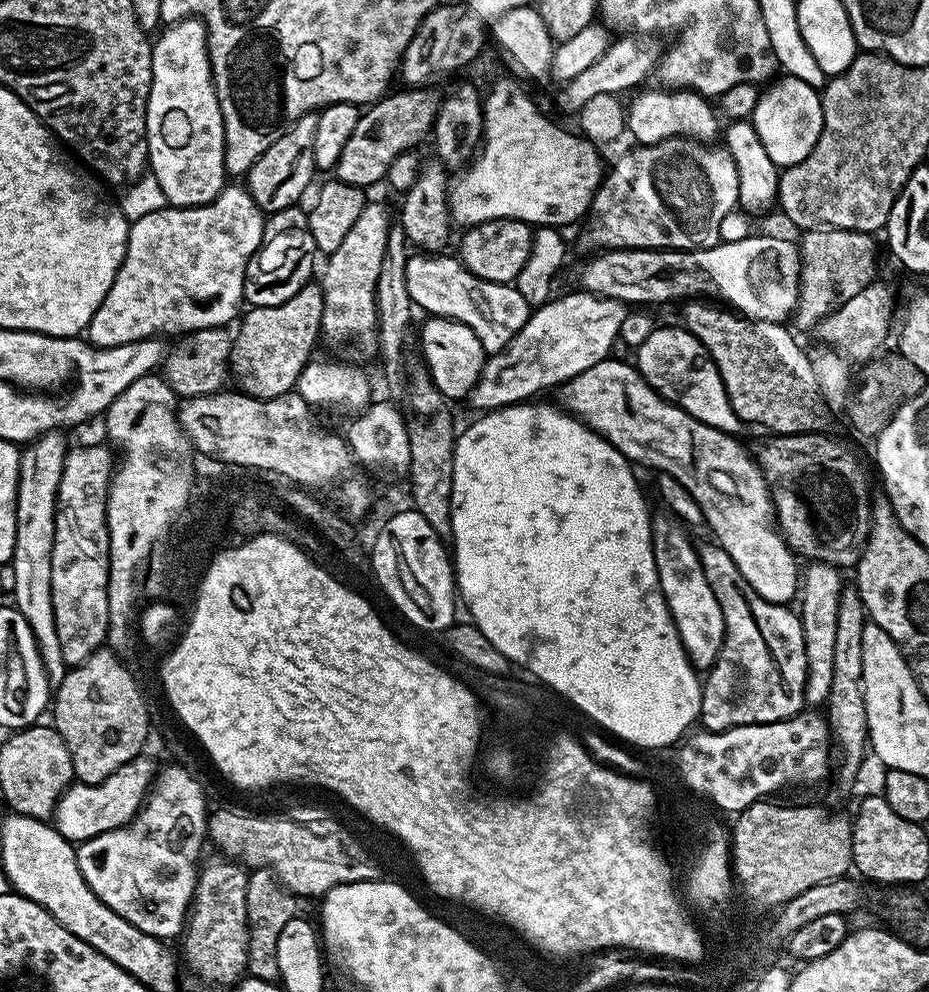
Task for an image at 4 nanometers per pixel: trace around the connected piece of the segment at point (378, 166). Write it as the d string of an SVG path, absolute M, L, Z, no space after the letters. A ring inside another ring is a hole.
M408 86L403 89L405 92L393 91L365 107L360 113L358 126L354 126L346 146L342 146L342 154L334 169L335 179L362 189L379 180L381 183L387 177L390 162L394 162L398 154L415 149L416 143L431 133L432 125L436 122L438 96L430 88Z

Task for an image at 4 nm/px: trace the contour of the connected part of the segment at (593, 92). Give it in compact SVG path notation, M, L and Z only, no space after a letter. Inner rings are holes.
M624 34L616 39L609 43L602 58L598 58L598 62L594 62L594 66L582 70L582 74L578 74L578 78L569 80L563 85L564 93L561 94L560 100L572 111L572 114L579 114L586 102L598 94L625 94L624 92L628 91L631 93L643 85L640 83L647 76L651 77L655 73L662 55L662 47L660 48L659 42L656 41L659 39L637 38L632 34Z

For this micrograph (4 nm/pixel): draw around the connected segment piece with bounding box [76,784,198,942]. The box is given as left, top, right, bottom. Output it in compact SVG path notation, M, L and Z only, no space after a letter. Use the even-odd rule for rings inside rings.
M160 784L160 792L150 792L142 814L131 823L81 843L76 848L76 861L78 870L82 870L82 878L86 878L90 890L94 890L102 903L126 918L126 922L138 926L138 930L168 942L171 936L179 937L186 927L198 872L188 872L188 856L172 856L172 852L168 852L164 836L152 836L152 840L141 840L142 836L136 836L136 832L164 832L164 824L160 824L160 820L164 820L164 796L168 796L168 784Z

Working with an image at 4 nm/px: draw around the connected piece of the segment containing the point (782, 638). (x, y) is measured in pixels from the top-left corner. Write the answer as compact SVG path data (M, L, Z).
M701 543L698 551L702 570L706 570L706 582L710 582L710 590L714 598L718 598L718 606L722 606L724 619L724 645L715 666L707 669L702 680L699 723L707 731L724 732L734 726L778 722L797 715L805 707L804 683L808 669L799 615L793 609L791 612L791 607L763 600L750 586L750 582L742 578L738 566L734 566L734 558L730 558L730 554L726 554L719 544Z

